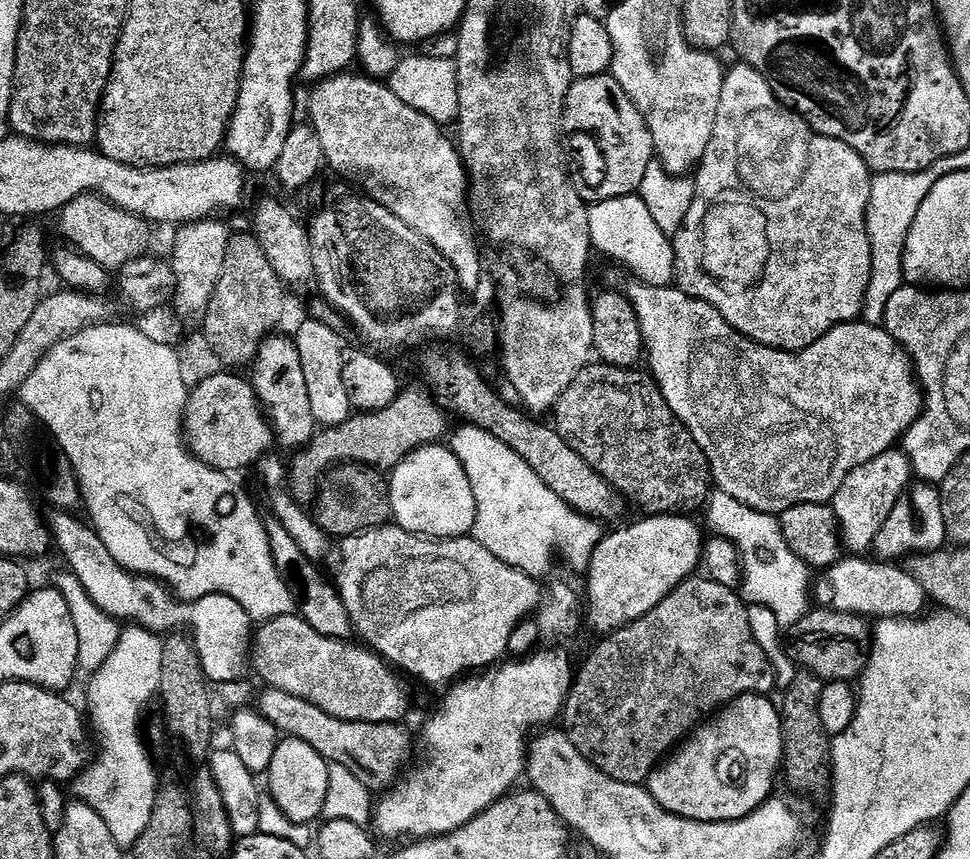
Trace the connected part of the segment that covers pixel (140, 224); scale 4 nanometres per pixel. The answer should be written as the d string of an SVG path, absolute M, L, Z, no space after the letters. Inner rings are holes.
M99 194L79 196L58 213L60 232L73 244L77 253L88 256L107 270L119 270L124 264L141 255L140 247L148 236L149 221L127 212Z

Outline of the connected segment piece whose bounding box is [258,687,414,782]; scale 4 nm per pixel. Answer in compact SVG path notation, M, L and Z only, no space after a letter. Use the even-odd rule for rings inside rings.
M265 687L260 696L258 711L262 713L271 724L276 727L277 733L288 738L295 738L314 746L321 754L328 751L337 752L337 757L349 756L364 772L369 772L376 780L397 779L396 771L400 763L408 756L408 751L413 751L414 740L400 729L399 723L375 724L374 722L350 722L339 720L330 714L326 714L318 706L298 698L294 694L286 694L286 690Z

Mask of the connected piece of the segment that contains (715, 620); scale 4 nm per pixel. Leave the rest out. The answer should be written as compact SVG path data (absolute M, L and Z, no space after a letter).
M696 579L683 580L654 610L600 638L575 673L564 702L562 731L611 780L643 785L657 765L709 714L740 696L777 691L775 672L748 625L744 600L718 581Z

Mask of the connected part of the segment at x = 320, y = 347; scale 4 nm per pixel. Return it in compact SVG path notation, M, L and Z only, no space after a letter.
M318 318L304 321L300 329L294 332L298 354L302 358L302 370L306 374L306 390L310 394L310 410L317 425L333 428L353 415L354 409L346 390L342 386L342 347L340 336L333 325Z

